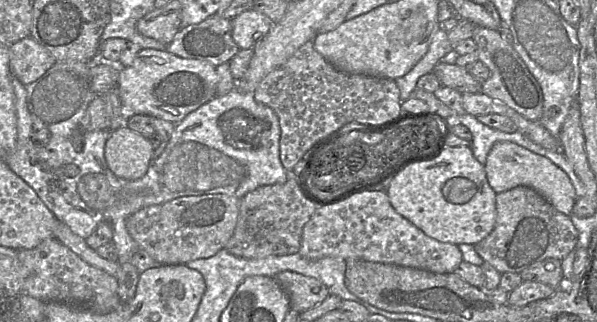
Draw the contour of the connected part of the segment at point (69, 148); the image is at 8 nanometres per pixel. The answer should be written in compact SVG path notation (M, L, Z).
M56 61L55 64L46 72L46 74L39 80L25 86L27 90L27 104L28 109L33 121L34 134L31 143L29 143L29 158L31 159L31 166L26 166L26 169L18 169L20 178L22 178L41 198L46 207L55 215L55 217L64 222L69 228L77 235L86 239L89 237L95 229L103 222L110 222L113 226L113 238L112 242L118 250L118 264L120 269L117 273L117 280L119 284L119 295L122 303L129 301L133 298L136 286L139 280L140 272L131 264L131 258L134 253L140 249L137 243L130 236L126 222L130 216L136 212L153 206L164 204L174 199L185 196L200 196L205 194L226 194L236 198L242 199L249 192L257 189L258 187L265 185L272 185L277 183L284 183L290 177L290 173L286 171L280 160L280 124L276 113L268 106L257 102L254 98L254 94L246 92L236 87L223 96L215 96L208 103L200 106L188 114L181 122L175 125L171 139L165 146L163 152L154 157L149 166L147 173L137 180L124 180L113 174L109 169L105 159L105 145L110 136L109 130L96 130L84 132L81 130L80 125L83 117L85 116L90 103L96 98L96 94L91 89L90 70L92 62L79 62L79 61Z

